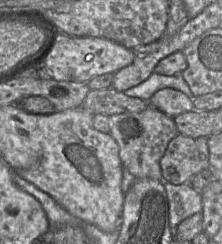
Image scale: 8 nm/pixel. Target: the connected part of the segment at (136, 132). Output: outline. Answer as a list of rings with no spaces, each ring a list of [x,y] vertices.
[[[149,105],[139,113],[121,113],[109,117],[110,135],[119,146],[119,157],[135,178],[163,181],[160,160],[169,142],[179,133],[174,119]]]

